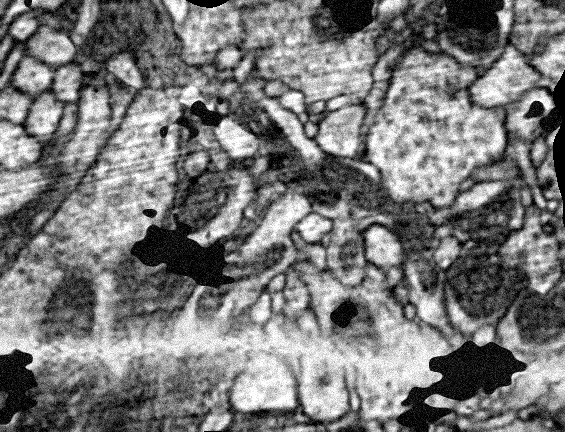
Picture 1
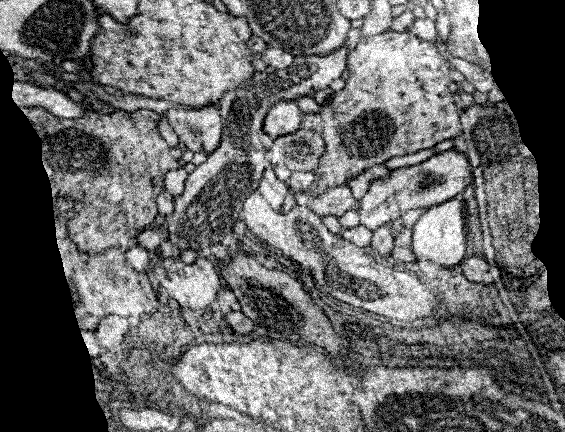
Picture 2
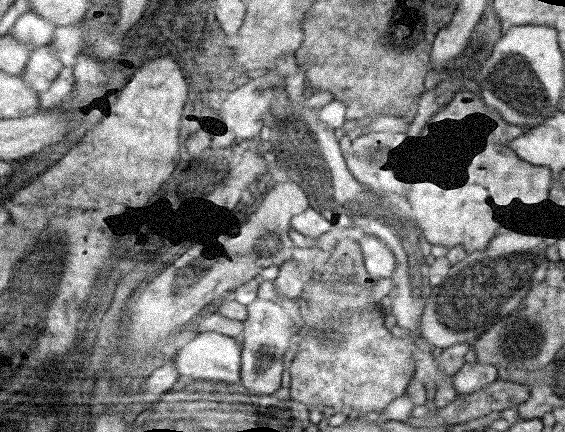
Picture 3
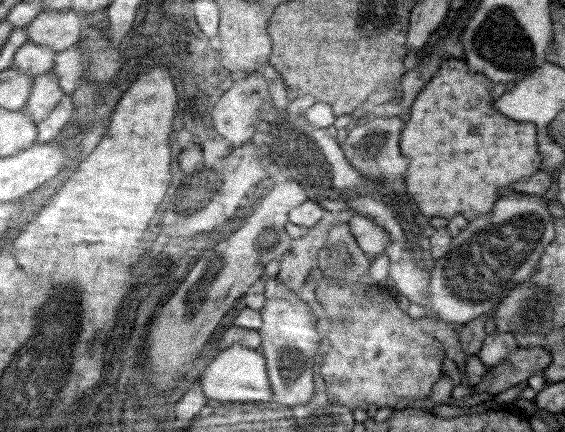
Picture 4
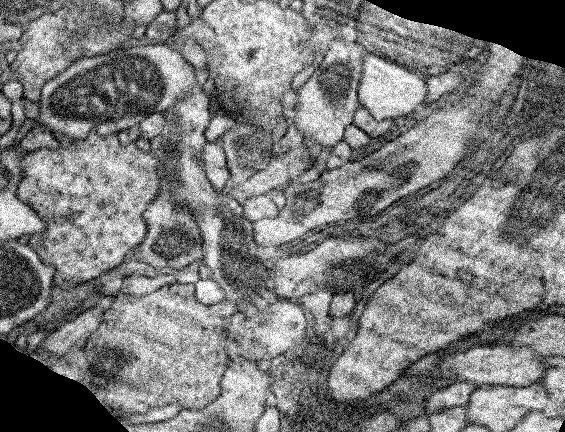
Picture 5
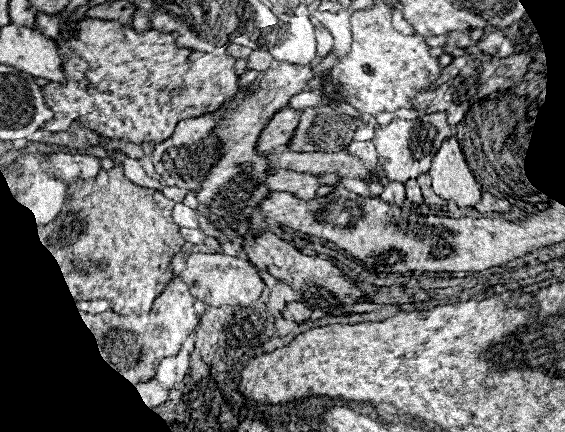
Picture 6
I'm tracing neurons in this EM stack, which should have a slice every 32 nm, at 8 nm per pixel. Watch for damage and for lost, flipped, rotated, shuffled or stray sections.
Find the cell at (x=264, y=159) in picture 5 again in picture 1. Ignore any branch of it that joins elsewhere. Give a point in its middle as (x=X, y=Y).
(x=346, y=251)

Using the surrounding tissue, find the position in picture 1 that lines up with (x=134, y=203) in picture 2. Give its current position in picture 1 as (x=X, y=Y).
(x=279, y=57)

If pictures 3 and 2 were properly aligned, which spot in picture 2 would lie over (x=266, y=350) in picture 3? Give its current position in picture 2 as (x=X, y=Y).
(x=415, y=185)

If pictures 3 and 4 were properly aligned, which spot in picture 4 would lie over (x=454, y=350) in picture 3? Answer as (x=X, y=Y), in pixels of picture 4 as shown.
(x=474, y=324)

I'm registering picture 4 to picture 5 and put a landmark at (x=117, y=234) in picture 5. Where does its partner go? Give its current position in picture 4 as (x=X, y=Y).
(x=426, y=131)

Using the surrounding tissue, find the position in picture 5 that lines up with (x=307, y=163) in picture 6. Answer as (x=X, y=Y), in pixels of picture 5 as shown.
(x=255, y=187)

